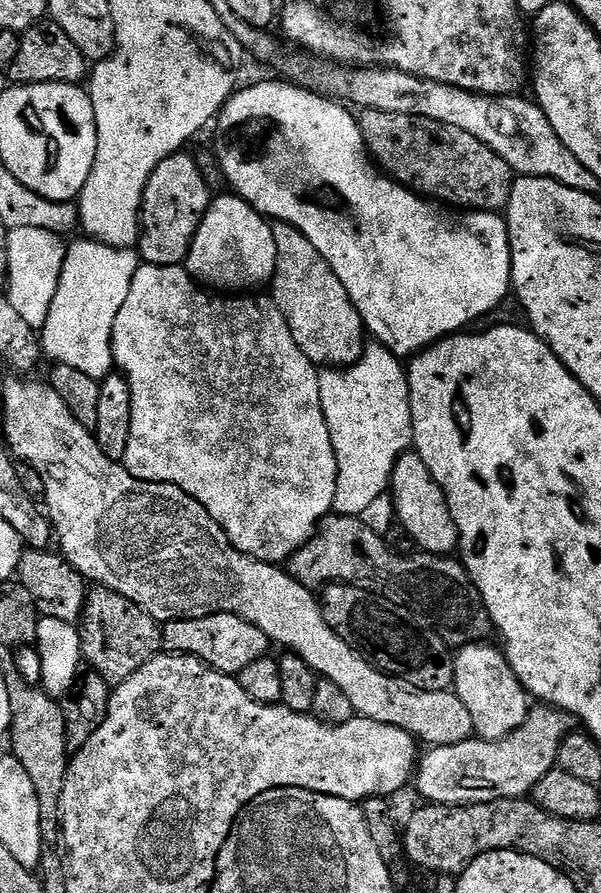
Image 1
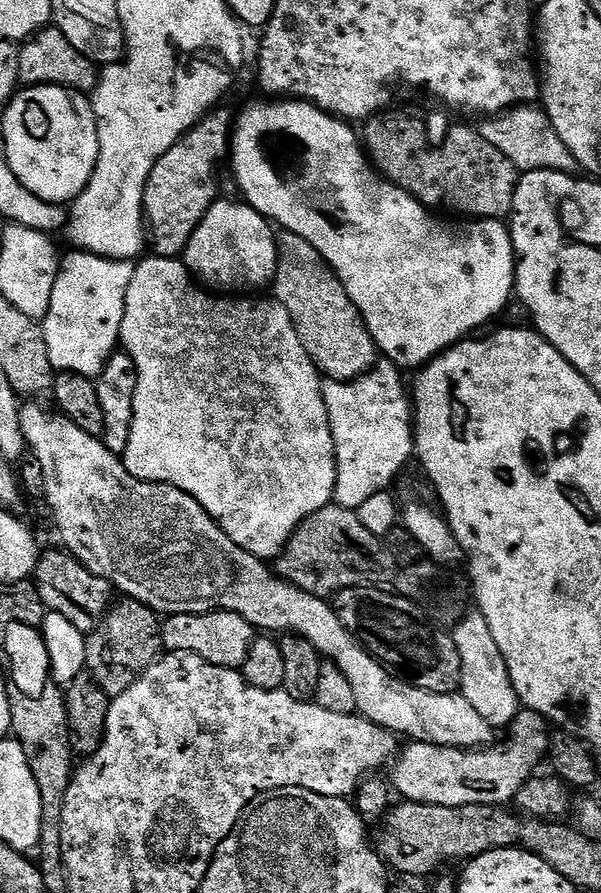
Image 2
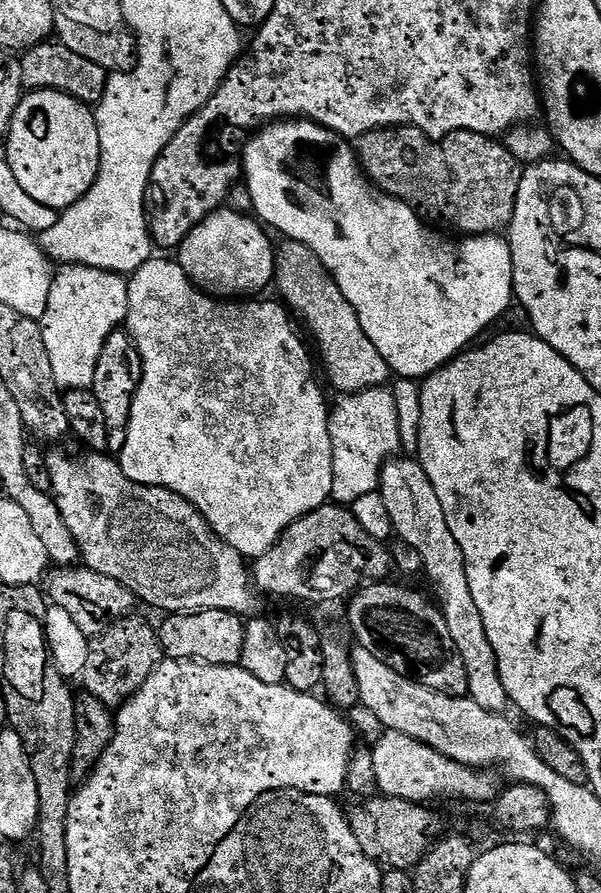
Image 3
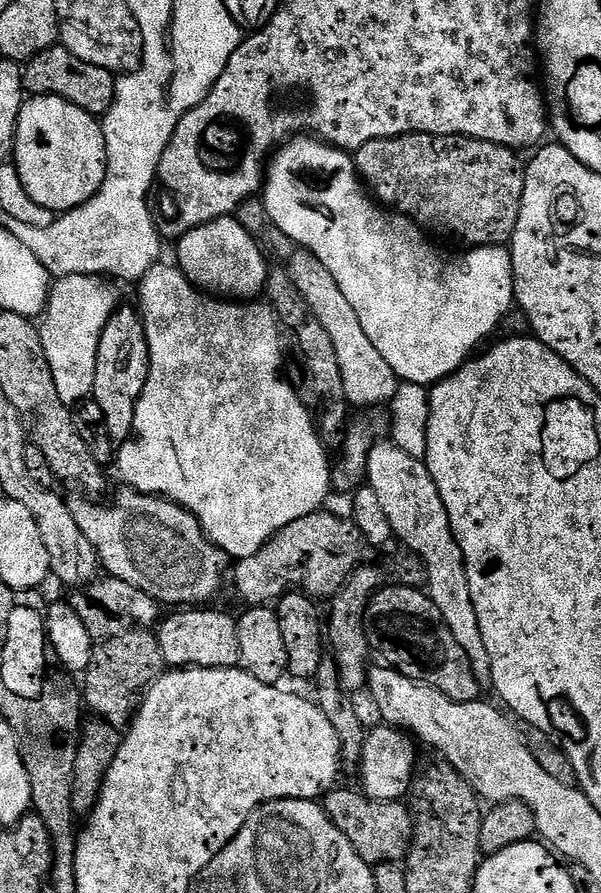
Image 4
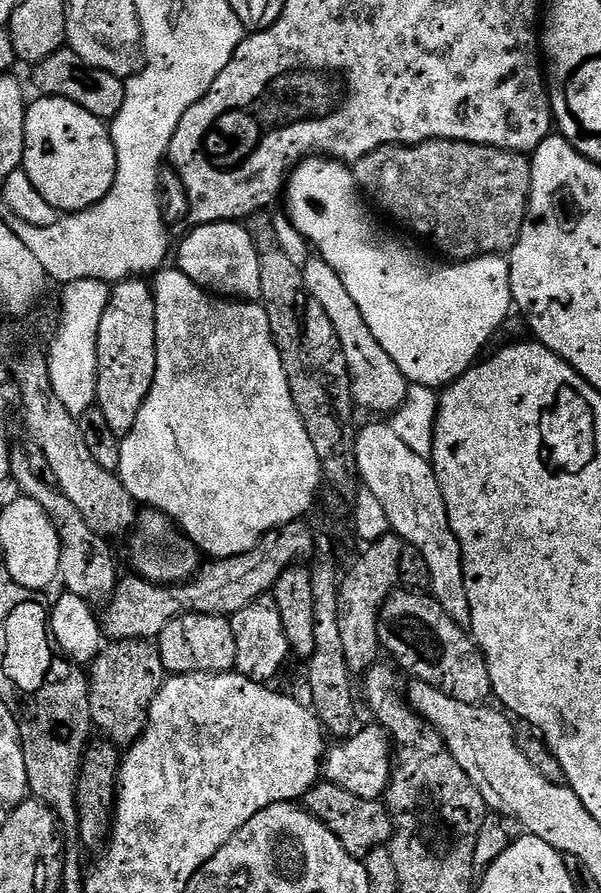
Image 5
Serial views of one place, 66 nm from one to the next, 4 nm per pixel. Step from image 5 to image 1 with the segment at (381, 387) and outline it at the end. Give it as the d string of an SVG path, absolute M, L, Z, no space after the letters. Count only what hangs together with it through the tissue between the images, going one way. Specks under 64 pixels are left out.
M272 224L276 247L276 273L272 276L270 295L279 306L298 350L317 366L347 368L364 353L366 329L346 286L332 267L318 254L314 242L289 224Z

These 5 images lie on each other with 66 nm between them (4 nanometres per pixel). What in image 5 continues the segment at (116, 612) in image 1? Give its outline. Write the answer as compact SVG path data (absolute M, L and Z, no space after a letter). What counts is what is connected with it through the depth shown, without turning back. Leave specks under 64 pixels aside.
M117 640L101 647L90 665L92 723L117 748L127 750L139 740L148 724L148 711L166 679L160 649L147 640Z

